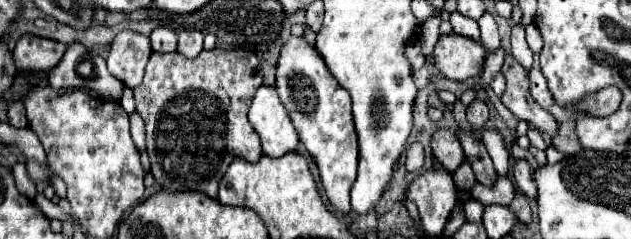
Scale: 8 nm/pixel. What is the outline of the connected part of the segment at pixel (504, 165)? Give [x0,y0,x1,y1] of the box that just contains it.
[482,131,510,175]

